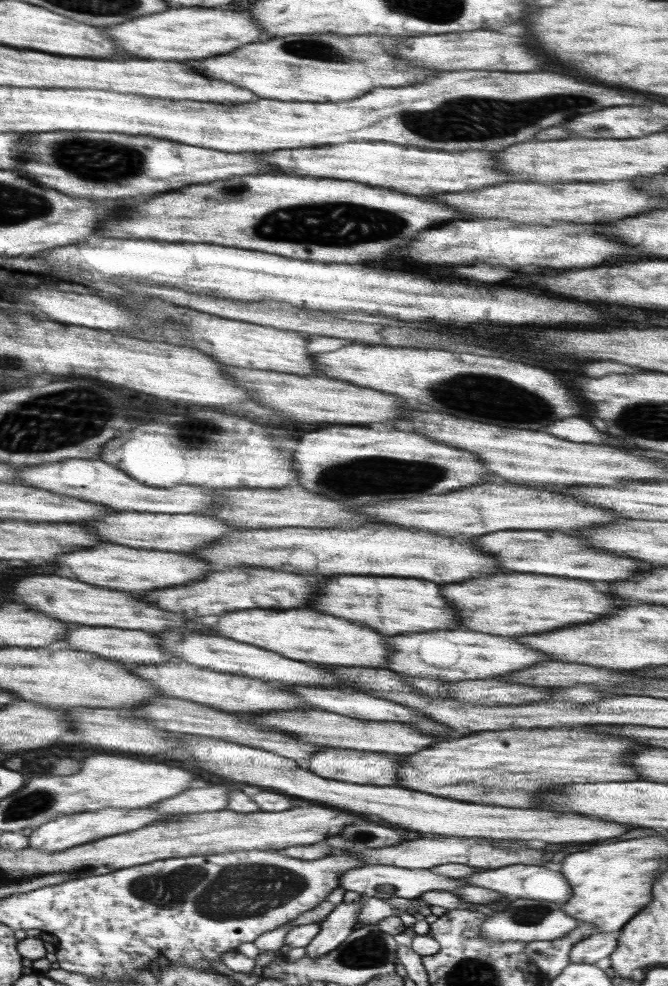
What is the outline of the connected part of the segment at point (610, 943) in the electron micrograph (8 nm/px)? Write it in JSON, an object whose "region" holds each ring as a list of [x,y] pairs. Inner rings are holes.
{"region":[[[600,932],[596,936],[590,936],[578,942],[571,948],[569,961],[571,963],[588,963],[594,964],[602,958],[608,958],[618,946],[618,936],[622,932]]]}

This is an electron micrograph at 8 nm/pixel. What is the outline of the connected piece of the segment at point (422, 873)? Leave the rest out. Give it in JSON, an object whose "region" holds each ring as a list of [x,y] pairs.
{"region":[[[364,866],[352,872],[342,874],[340,878],[340,887],[344,890],[354,890],[364,897],[386,898],[408,898],[413,899],[424,892],[432,892],[432,890],[446,890],[452,892],[456,888],[466,886],[464,880],[454,880],[454,878],[444,878],[440,874],[432,874],[430,870],[404,870],[397,866]]]}

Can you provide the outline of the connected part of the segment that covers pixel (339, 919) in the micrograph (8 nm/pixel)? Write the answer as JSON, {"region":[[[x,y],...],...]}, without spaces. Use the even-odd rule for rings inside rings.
{"region":[[[362,899],[358,902],[340,902],[336,907],[319,923],[319,933],[309,941],[306,948],[306,957],[314,961],[332,952],[344,939],[352,933],[358,920],[356,915],[362,907]]]}

